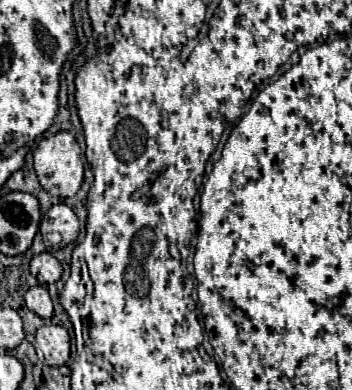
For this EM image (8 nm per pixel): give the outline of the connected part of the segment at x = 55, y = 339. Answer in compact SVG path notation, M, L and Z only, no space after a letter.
M45 324L35 334L39 360L49 366L63 366L69 360L69 332L57 324Z

